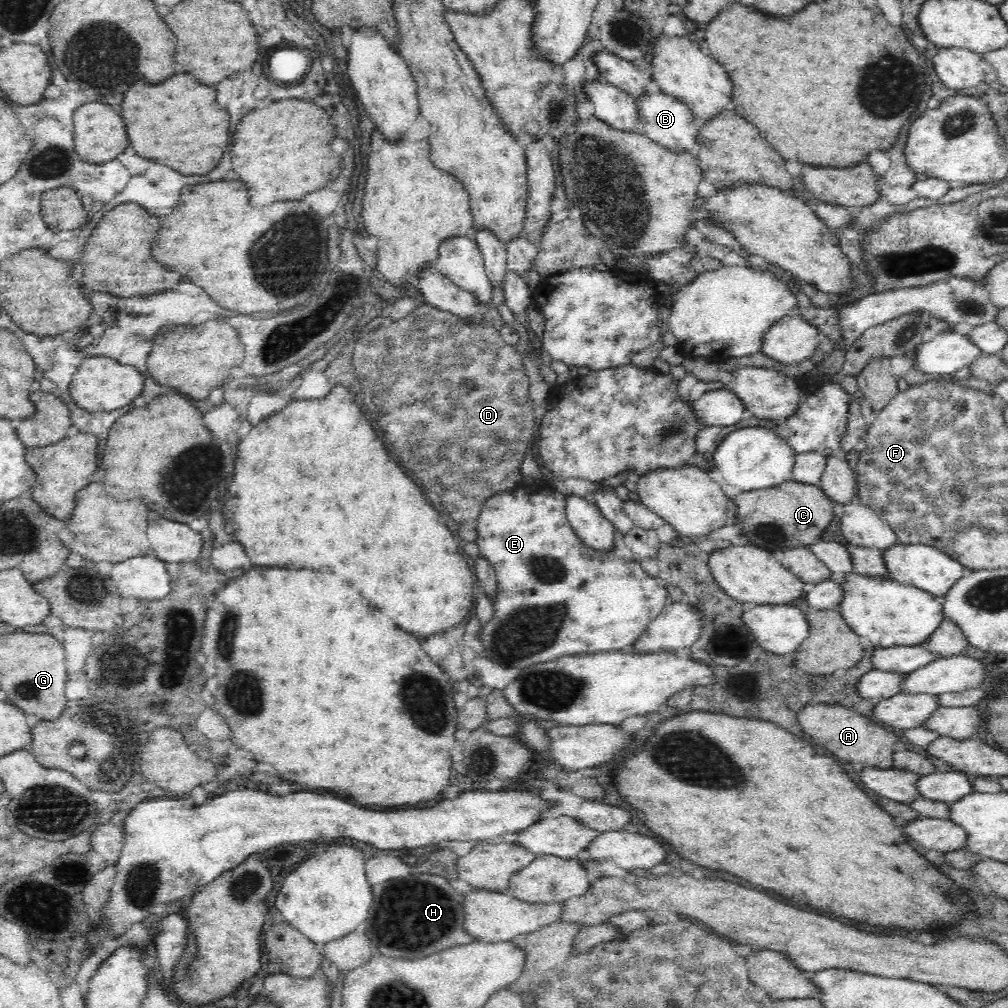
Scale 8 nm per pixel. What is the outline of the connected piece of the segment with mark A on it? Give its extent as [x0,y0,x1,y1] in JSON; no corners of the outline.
[798,704,902,769]

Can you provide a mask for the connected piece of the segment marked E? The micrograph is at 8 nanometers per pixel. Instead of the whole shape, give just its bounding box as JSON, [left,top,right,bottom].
[472,485,669,668]

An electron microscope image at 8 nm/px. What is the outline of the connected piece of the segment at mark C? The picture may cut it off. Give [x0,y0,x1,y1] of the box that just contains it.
[733,480,838,553]

